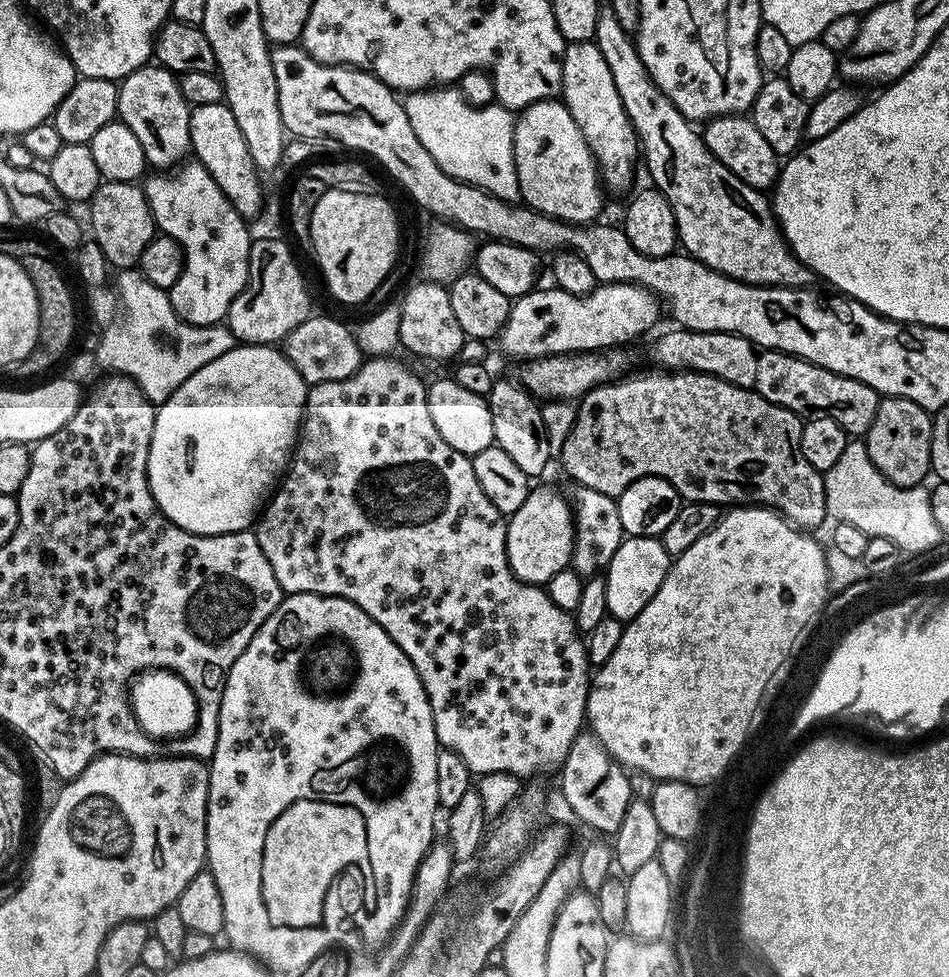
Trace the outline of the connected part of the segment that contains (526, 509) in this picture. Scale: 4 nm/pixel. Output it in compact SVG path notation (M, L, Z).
M533 487L528 493L526 502L518 506L506 520L506 558L510 562L510 570L522 582L547 586L550 578L562 569L569 567L572 562L574 538L576 537L576 522L572 514L572 506L567 495L564 496L556 488Z

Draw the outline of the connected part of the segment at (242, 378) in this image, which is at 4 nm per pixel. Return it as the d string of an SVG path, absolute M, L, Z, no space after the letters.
M241 343L231 348L226 354L222 354L222 358L214 358L214 362L206 362L202 370L190 374L190 378L186 378L186 382L182 382L182 386L174 390L172 398L165 404L159 405L154 422L154 438L148 459L148 485L154 494L156 505L160 507L164 516L170 518L170 522L174 522L179 528L185 528L187 532L193 532L199 536L221 536L227 532L251 529L288 470L300 435L300 425L304 419L304 405L308 403L308 389L309 385L304 383L298 370L294 370L294 366L288 361L283 351L270 344Z

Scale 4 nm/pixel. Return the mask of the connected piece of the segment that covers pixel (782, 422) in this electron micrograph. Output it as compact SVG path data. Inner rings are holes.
M687 370L652 371L656 372L634 373L635 371L633 371L619 380L600 384L597 388L591 388L579 401L576 410L576 421L566 438L564 449L558 454L558 460L564 463L565 470L573 476L573 481L576 484L586 486L590 490L599 490L600 493L607 496L618 497L622 494L622 490L626 490L626 486L630 486L630 482L634 482L638 478L657 476L674 485L680 497L685 501L697 500L698 502L710 502L721 506L736 506L741 502L747 502L752 506L774 508L789 524L801 530L816 530L812 528L818 527L823 520L826 520L828 507L826 506L823 475L818 470L814 470L814 466L810 466L810 462L806 462L806 458L802 458L800 453L801 417L782 406L771 404L766 398L759 396L757 392L739 388L722 378L711 376L705 372L690 372Z

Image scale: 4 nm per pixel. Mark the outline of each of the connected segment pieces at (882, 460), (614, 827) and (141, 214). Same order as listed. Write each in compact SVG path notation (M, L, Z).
M889 396L881 399L878 414L874 414L874 422L870 422L870 430L863 437L866 450L870 454L870 462L896 488L915 488L925 483L924 479L932 472L932 421L933 417L922 406L910 402L906 398Z
M581 731L574 738L572 748L568 751L568 757L558 775L558 789L570 802L570 808L587 825L593 826L599 834L615 834L620 829L626 818L628 803L634 798L628 781L629 773L602 746L602 742L598 742L598 738L591 731Z
M110 180L101 183L100 189L92 195L90 207L92 213L87 220L90 236L98 242L98 246L102 246L102 254L106 254L109 265L116 270L139 265L142 250L146 250L158 232L143 187L136 182L127 184Z

